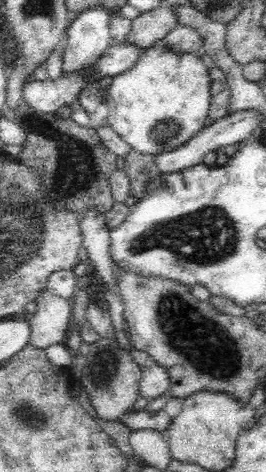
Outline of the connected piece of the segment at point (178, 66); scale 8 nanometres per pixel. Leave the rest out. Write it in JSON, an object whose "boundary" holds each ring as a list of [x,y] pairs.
{"boundary":[[[158,44],[143,49],[136,64],[132,64],[132,68],[112,77],[112,82],[107,88],[106,102],[109,108],[107,126],[115,130],[120,138],[138,152],[159,155],[176,150],[205,127],[211,103],[210,66],[208,61],[204,61],[200,51],[172,52]]]}

